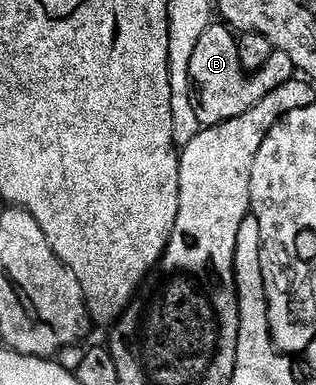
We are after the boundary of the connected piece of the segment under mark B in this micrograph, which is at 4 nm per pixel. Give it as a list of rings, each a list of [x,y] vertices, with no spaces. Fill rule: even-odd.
[[[211,24],[207,32],[199,40],[195,53],[191,55],[189,81],[193,96],[195,116],[199,116],[202,127],[223,124],[227,120],[235,120],[235,116],[243,116],[250,108],[255,108],[267,92],[275,92],[282,84],[287,84],[295,76],[295,68],[291,64],[291,56],[287,52],[274,50],[271,60],[263,64],[263,68],[247,71],[239,62],[238,35],[224,24]]]

